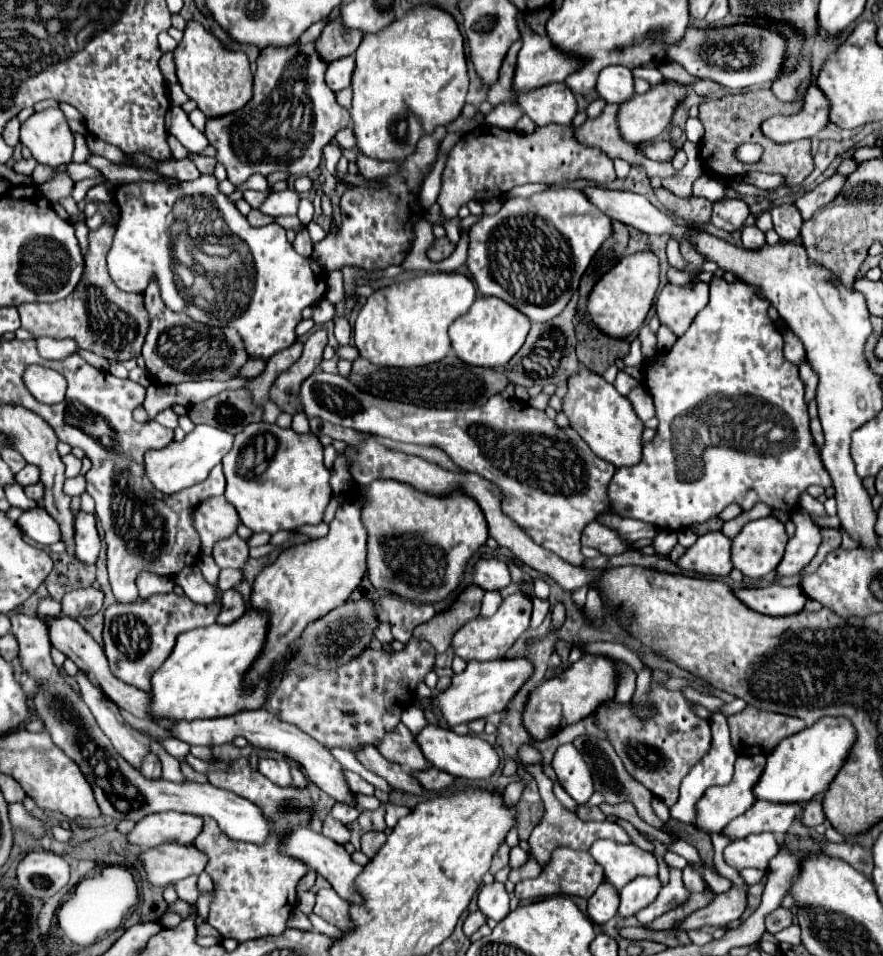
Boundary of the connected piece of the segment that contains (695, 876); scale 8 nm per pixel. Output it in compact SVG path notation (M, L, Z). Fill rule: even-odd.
M686 867L684 871L682 871L682 879L684 879L684 885L688 885L688 889L692 889L692 893L700 893L700 891L704 891L704 887L706 887L706 881L704 881L704 877L700 875L700 873L696 873L692 867Z

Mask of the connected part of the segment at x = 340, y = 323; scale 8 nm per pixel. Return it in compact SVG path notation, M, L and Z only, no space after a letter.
M335 315L333 321L335 323L334 336L337 339L337 341L340 341L339 346L343 347L349 345L352 336L352 328L348 324L347 319L338 318Z

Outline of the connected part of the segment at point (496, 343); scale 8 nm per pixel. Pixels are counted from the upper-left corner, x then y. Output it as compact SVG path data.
M480 297L474 301L474 305L466 315L458 317L450 325L448 337L452 341L452 349L458 355L458 359L474 367L500 367L506 365L524 345L528 329L530 321L528 317L518 313L518 309L514 309L512 305L508 305L498 297Z

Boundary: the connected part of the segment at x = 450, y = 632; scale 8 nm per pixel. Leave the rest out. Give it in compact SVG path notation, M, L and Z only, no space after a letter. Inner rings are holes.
M478 585L466 587L458 601L452 603L452 607L446 613L440 613L422 627L416 627L414 637L420 641L428 641L438 655L444 653L450 647L454 633L478 617L482 597L484 597L482 587Z

